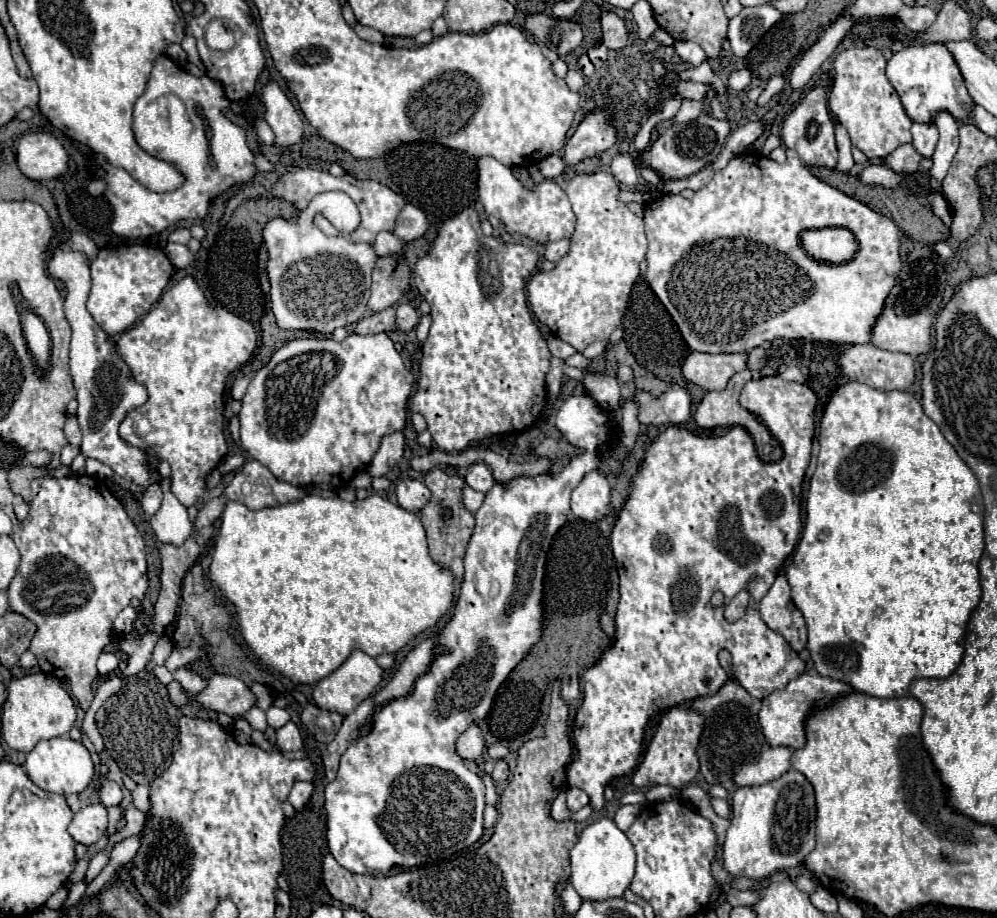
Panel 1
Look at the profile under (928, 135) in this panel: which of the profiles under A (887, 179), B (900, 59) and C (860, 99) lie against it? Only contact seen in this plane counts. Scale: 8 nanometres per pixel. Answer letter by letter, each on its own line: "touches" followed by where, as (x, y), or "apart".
A: apart
B: touches (923, 122)
C: touches (911, 132)

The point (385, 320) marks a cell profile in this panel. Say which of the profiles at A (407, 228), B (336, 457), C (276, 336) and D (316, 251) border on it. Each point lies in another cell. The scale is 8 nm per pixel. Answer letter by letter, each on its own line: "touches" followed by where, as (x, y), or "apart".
A: apart
B: touches (368, 333)
C: apart
D: touches (359, 320)

